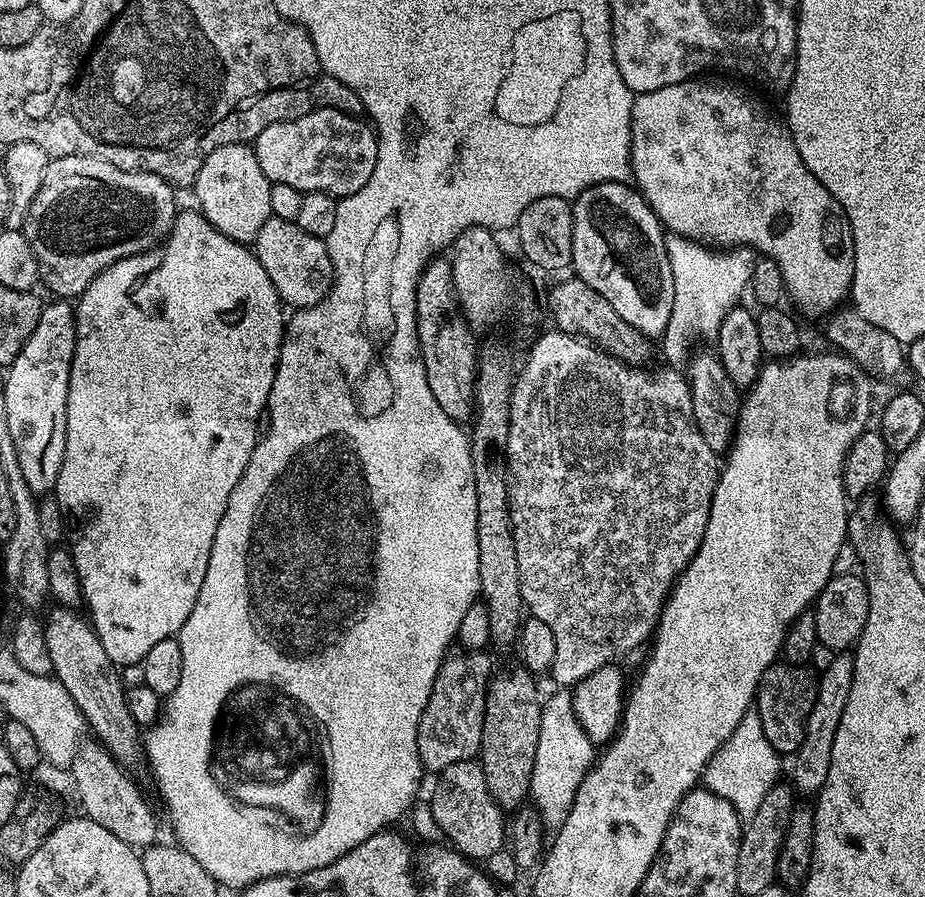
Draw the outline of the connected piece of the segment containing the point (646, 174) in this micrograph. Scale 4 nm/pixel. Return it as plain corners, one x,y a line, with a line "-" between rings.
693,78
683,80
674,86
662,86
662,90
650,90
639,93
632,102
632,180
635,187
642,193
644,201
652,207
652,213
660,219
661,225
669,233
697,238
710,246
721,249
751,248
761,257
772,260
784,279
784,290
787,299
792,299
804,312
812,316
823,317
833,310
839,309
849,299
854,278
854,246
850,222
842,210
842,206
810,174
806,162
802,162
802,154
794,146
794,138
788,133
787,123
783,119
775,120
768,113
768,108
760,100
748,96
744,88
731,84
728,80
704,80
708,78

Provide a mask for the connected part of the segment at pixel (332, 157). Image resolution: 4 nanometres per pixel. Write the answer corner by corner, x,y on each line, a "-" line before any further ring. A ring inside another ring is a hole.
319,108
310,114
302,114
302,118
266,126
254,142
254,151
258,166
262,166
262,174
266,174
273,184
294,186
294,190
302,193
329,192
332,196
343,198
362,190
362,186
370,182
370,174
374,174
374,166
378,162
379,145
377,133
360,116
339,112
337,108

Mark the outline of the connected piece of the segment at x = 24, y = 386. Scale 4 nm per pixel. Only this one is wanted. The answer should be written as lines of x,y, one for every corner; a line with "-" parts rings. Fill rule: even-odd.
68,302
47,303
41,310
41,318
38,320
34,332
22,346
21,353
18,354
14,362
6,368
8,377
4,380
4,392
2,399
6,402
6,422
10,422
10,438
14,438
14,450
18,450
18,466
22,466
22,478
26,478
26,486
35,494
48,494
53,491
58,482
58,470
62,470
62,458
66,450
66,406
68,405
68,387
70,386
70,370
72,369
72,359
76,353
76,313
73,305

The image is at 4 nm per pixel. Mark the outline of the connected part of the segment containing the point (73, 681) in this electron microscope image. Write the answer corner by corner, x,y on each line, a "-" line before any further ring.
53,607
53,612
44,620
44,633
46,634
46,646
50,649
50,662
52,663
52,675
74,698
78,710
84,715
87,727
96,731
95,737
103,744
108,753
116,759
117,764
127,766
142,756
142,728
130,714
128,705
128,693
126,685
118,671
117,665
112,663
110,654
102,650
102,642
98,634
92,629
91,623
79,611

